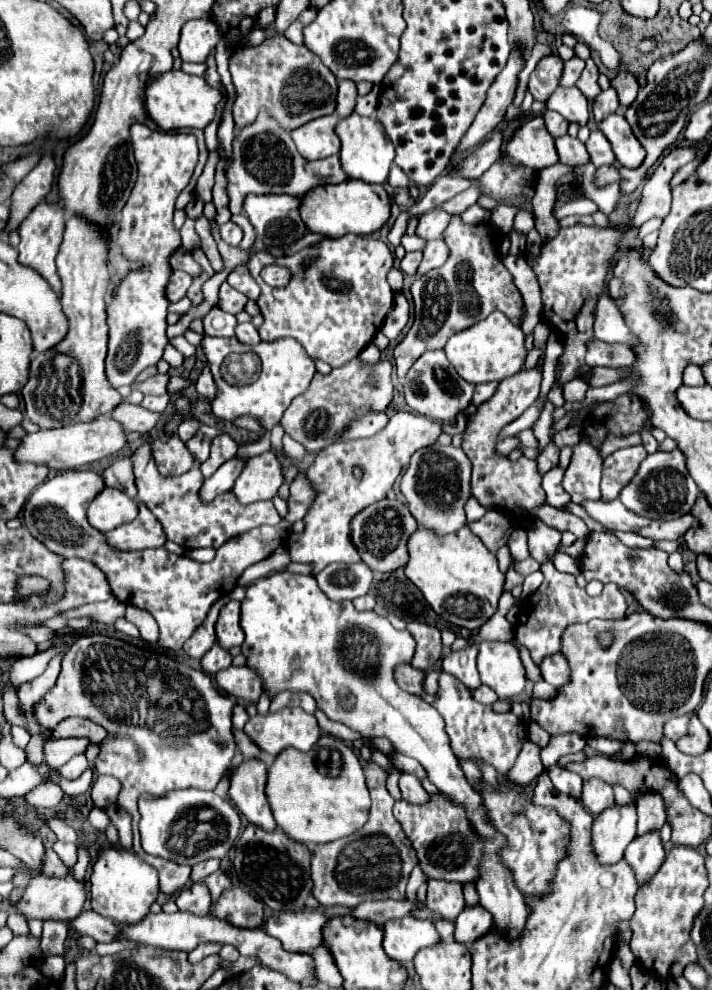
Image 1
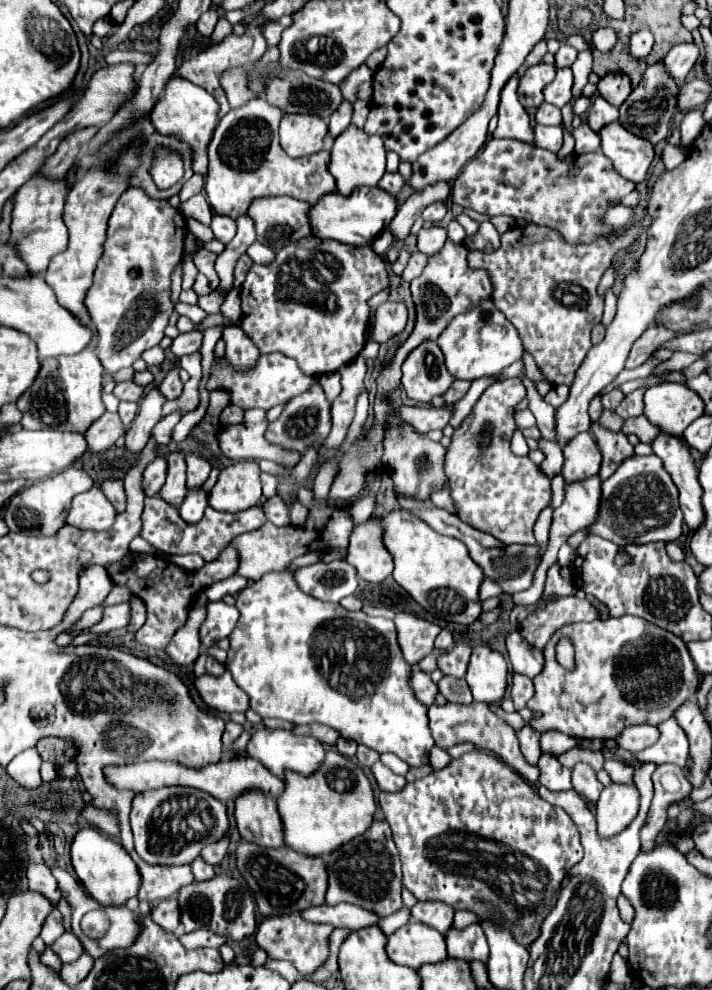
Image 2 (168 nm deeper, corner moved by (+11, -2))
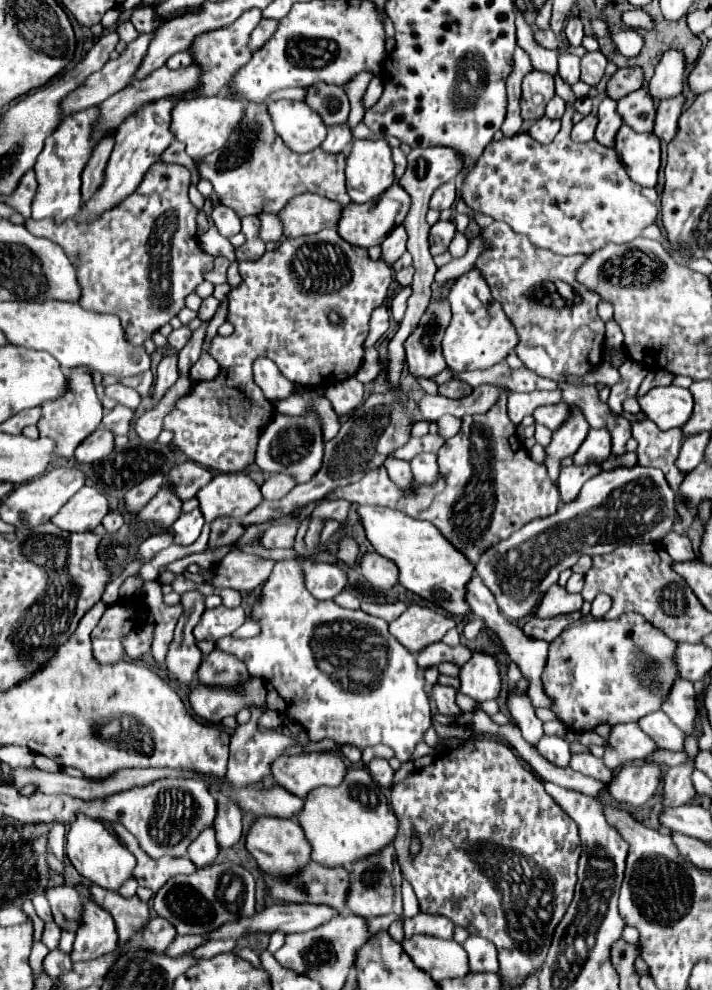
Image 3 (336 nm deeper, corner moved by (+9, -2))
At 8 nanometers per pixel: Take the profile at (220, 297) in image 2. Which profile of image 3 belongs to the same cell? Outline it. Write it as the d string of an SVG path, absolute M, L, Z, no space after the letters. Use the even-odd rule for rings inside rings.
M206 297L206 299L202 301L200 309L198 309L198 317L200 317L202 321L208 321L208 319L214 317L216 309L218 309L218 299L214 299L214 297Z

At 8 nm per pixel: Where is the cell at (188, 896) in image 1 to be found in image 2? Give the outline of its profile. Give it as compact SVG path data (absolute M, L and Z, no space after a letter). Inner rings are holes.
M176 897L160 901L160 903L152 909L152 921L158 923L164 931L174 933L174 931L180 927L180 907L178 907L178 903L176 903Z

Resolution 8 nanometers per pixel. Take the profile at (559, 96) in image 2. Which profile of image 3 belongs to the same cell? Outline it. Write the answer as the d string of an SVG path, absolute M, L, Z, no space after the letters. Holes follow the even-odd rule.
M560 53L558 63L560 63L560 69L558 69L560 77L568 85L574 85L580 79L580 57L576 57L574 53Z

